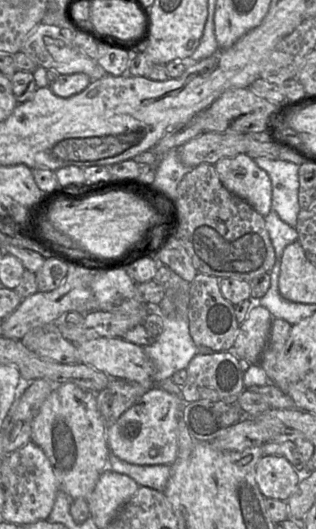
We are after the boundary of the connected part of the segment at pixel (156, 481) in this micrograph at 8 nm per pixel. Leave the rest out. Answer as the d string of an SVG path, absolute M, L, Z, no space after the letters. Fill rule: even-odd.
M112 453L109 455L108 469L121 474L127 474L139 486L146 486L163 492L172 473L172 466L169 464L131 464L119 459Z

